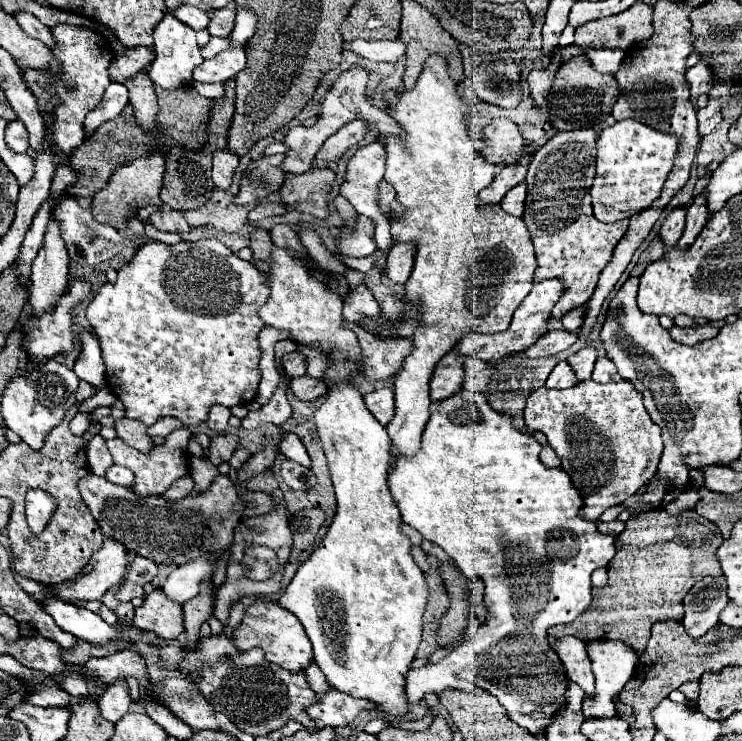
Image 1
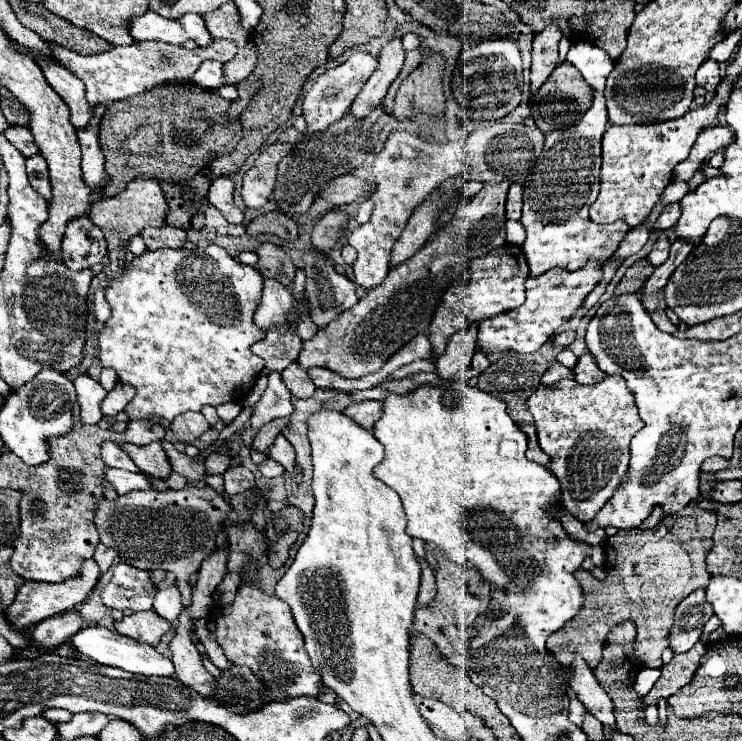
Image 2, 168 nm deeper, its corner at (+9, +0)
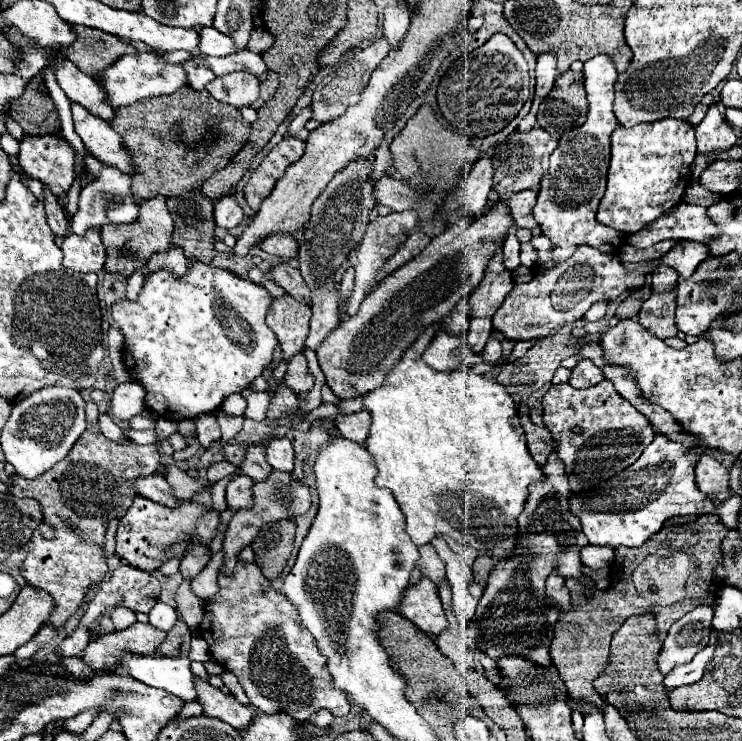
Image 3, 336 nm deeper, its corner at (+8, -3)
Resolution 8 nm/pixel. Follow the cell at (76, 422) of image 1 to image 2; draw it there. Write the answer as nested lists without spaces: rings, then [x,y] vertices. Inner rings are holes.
[[[79,373],[73,379],[73,385],[77,389],[77,401],[79,401],[79,407],[81,407],[81,413],[79,413],[81,423],[97,425],[99,419],[103,417],[99,405],[103,401],[103,397],[107,395],[107,391],[89,373]]]

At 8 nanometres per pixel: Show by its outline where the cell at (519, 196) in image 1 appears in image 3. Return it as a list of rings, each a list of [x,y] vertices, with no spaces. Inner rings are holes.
[[[524,190],[524,192],[518,192],[516,196],[510,198],[508,208],[510,208],[510,214],[514,218],[514,224],[518,228],[530,228],[532,230],[532,228],[538,226],[536,220],[532,218],[532,208],[536,204],[536,196],[538,196],[538,192]]]

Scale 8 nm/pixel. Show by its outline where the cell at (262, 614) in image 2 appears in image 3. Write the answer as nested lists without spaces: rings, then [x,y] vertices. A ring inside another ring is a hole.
[[[238,560],[230,576],[218,574],[218,586],[220,590],[216,592],[216,596],[208,598],[204,604],[200,636],[208,642],[210,656],[238,678],[252,706],[256,706],[264,714],[288,712],[288,716],[298,722],[308,722],[322,708],[326,708],[332,716],[346,716],[350,712],[352,704],[348,702],[348,694],[332,684],[332,676],[326,664],[328,660],[318,652],[312,634],[300,624],[296,606],[290,604],[290,600],[282,592],[276,592],[270,586],[270,582],[262,576],[260,568],[254,562],[248,564]]]

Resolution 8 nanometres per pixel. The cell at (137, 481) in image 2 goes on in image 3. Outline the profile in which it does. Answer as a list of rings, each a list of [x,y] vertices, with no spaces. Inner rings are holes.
[[[152,474],[148,478],[138,478],[136,488],[138,488],[138,494],[142,494],[144,498],[150,498],[156,504],[164,504],[170,508],[176,508],[176,504],[178,504],[178,498],[174,496],[166,478],[162,478],[158,474]]]

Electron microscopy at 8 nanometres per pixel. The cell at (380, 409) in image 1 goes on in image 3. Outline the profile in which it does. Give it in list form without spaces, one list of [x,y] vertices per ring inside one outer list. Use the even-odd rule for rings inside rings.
[[[362,410],[356,414],[348,414],[348,416],[336,416],[334,424],[344,438],[364,444],[366,436],[368,436],[368,428],[370,428],[370,414],[366,410]]]

